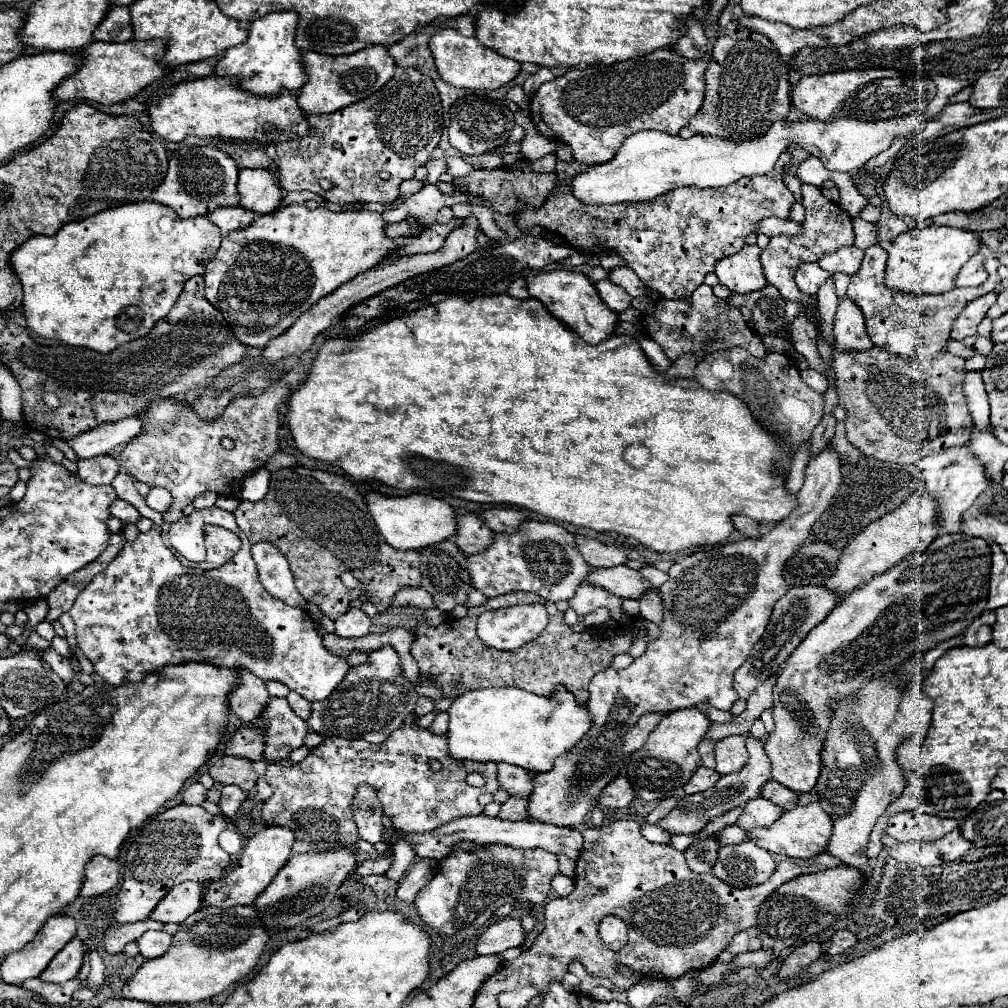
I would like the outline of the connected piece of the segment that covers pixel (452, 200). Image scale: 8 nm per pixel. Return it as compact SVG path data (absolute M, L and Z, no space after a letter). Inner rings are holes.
M426 184L418 194L406 198L406 202L396 200L396 208L384 212L386 222L402 222L408 214L418 216L424 224L434 224L436 222L436 212L442 206L454 206L454 204L466 204L472 200L472 194L442 194L438 186Z

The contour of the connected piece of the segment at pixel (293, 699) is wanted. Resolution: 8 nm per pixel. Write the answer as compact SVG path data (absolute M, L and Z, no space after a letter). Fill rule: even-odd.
M290 692L288 694L288 702L290 702L290 708L302 718L302 720L308 720L310 712L312 712L312 702L306 702L302 696L298 696L296 692Z

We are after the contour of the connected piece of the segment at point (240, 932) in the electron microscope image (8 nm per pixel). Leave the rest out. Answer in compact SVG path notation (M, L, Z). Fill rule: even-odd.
M254 906L202 908L180 926L174 944L164 956L146 960L142 968L128 978L122 996L150 1004L194 1004L212 998L254 970L268 940L270 932L264 928Z

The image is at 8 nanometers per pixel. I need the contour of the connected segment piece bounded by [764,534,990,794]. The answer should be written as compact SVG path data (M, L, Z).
M964 534L938 536L926 552L910 554L900 564L884 574L874 576L868 584L850 592L842 602L822 620L802 644L790 654L774 686L774 732L764 740L766 754L772 760L772 778L792 788L794 792L810 792L820 776L820 746L830 724L830 698L856 696L856 688L862 688L870 676L888 672L900 662L906 662L918 650L930 650L936 644L962 634L986 606L986 592L990 584L990 564L978 564L976 560L990 558L990 544L982 538L970 538Z

